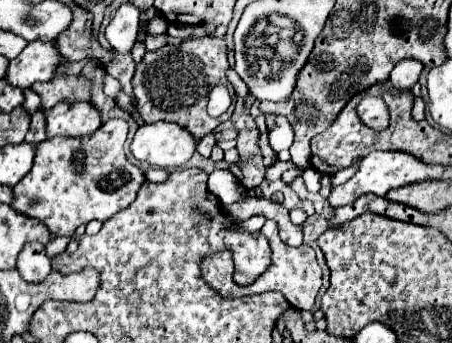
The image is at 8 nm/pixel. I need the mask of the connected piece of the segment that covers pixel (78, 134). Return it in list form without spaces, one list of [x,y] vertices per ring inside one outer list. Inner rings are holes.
[[[60,102],[46,112],[46,138],[82,138],[100,126],[100,114],[90,102]]]

